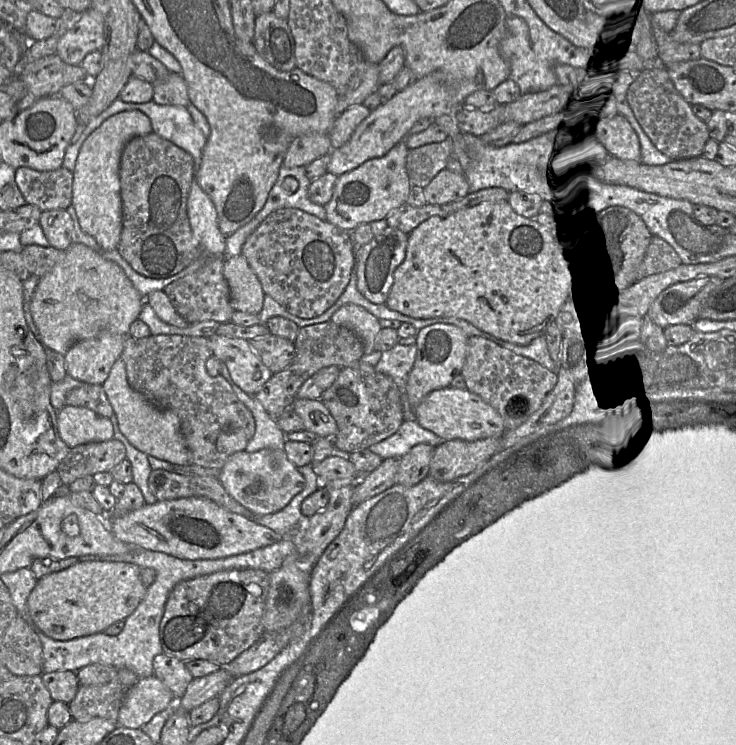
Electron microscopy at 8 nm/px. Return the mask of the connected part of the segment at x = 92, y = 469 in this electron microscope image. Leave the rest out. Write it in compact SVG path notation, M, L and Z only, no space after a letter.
M113 438L72 448L57 471L63 483L69 487L78 478L99 472L111 472L125 459L127 459L125 445Z

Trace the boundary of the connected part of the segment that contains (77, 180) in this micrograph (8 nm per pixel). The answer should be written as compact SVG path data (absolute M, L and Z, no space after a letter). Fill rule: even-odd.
M140 110L122 111L110 116L81 146L73 170L72 206L80 227L105 251L114 250L122 231L120 162L126 144L135 137L154 133L150 118Z

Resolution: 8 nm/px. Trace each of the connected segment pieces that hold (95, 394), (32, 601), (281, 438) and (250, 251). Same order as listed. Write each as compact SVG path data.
M86 384L69 391L66 395L65 405L88 408L112 421L112 415L115 412L102 385Z
M85 561L38 580L28 598L30 615L37 627L48 637L66 641L103 631L115 622L124 621L139 606L147 588L141 579L141 568L129 562Z
M235 383L230 384L239 400L249 408L255 419L255 433L244 451L253 453L262 449L283 449L287 433L281 430L276 418L272 417L253 395L247 394Z
M292 207L270 213L245 241L242 255L259 278L265 294L303 319L315 318L336 303L356 265L355 243L350 232Z

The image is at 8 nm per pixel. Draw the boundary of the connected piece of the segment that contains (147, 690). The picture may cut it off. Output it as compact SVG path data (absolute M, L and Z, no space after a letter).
M141 678L126 694L117 723L125 728L141 729L154 715L171 708L173 693L158 678Z

